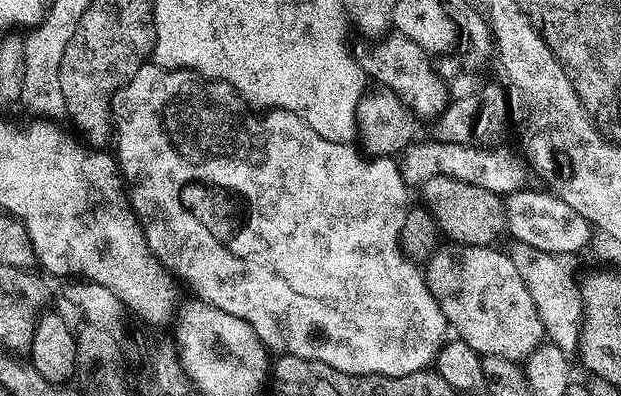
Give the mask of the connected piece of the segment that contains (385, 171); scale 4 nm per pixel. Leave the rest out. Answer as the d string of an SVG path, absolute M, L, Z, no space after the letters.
M156 64L141 66L128 84L115 92L111 107L117 146L115 157L122 179L131 187L129 204L145 227L145 242L153 255L174 279L189 282L200 301L231 316L239 316L239 320L247 320L247 324L255 328L255 336L259 336L261 343L270 351L284 351L307 360L319 360L348 374L407 376L411 372L430 369L447 341L447 323L425 283L424 273L401 252L399 239L403 220L411 206L411 190L401 179L398 163L392 157L365 157L356 149L353 151L352 145L323 140L315 128L286 110L271 110L262 113L262 118L241 119L233 114L233 105L238 105L238 102L236 92L225 82L200 77L192 70L165 70Z

